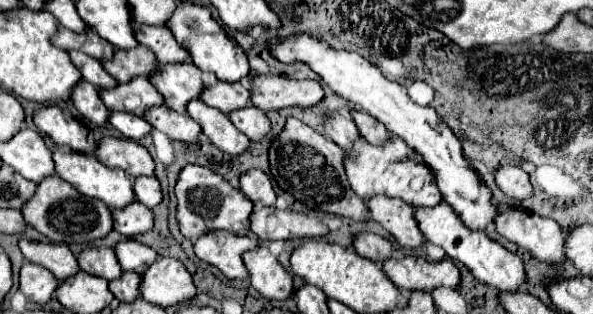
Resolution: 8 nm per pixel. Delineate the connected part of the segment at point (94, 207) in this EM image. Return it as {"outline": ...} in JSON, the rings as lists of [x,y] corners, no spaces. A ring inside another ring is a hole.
{"outline":[[[57,175],[47,177],[43,183],[37,185],[35,197],[31,197],[31,201],[27,201],[27,205],[23,205],[21,213],[23,213],[23,219],[27,221],[27,225],[31,225],[33,229],[37,229],[49,241],[55,241],[55,243],[85,245],[85,243],[105,237],[113,229],[111,213],[109,213],[107,205],[103,205],[103,201],[95,201],[91,197],[79,195],[79,191],[75,187],[67,185],[67,181],[63,181]]]}

